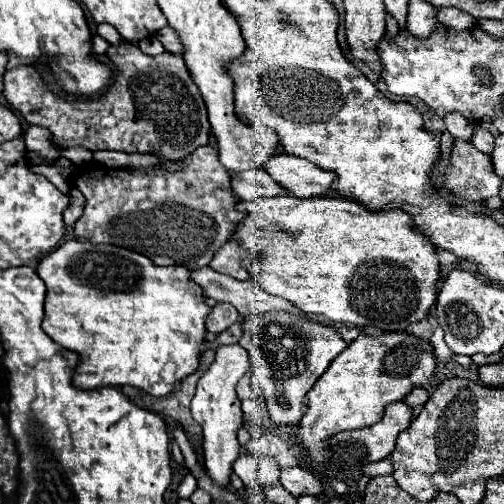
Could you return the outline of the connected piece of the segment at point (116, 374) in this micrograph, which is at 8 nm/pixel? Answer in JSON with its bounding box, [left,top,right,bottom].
[37,240,211,396]

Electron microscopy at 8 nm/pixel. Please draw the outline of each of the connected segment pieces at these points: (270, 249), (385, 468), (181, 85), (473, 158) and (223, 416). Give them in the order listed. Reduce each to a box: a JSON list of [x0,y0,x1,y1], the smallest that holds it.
[[235,196,441,332],[363,458,393,476],[5,42,209,160],[443,140,503,200],[191,344,251,486]]

